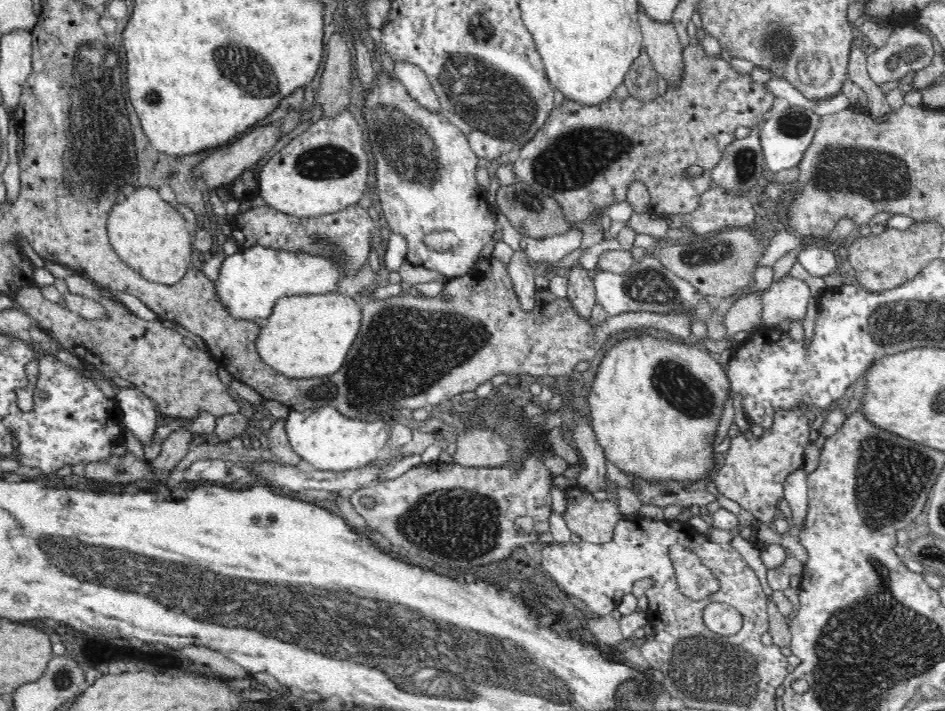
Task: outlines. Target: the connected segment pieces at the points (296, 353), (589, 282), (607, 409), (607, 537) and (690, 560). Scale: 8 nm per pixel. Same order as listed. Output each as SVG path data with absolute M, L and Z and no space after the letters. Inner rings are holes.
M340 292L326 296L286 296L274 304L270 318L266 318L268 320L266 328L262 326L258 332L254 350L268 366L278 370L286 378L334 376L344 368L348 354L352 352L358 336L362 334L362 314L364 314L362 304L358 304L354 298L342 296Z
M578 264L574 266L572 272L566 274L568 284L570 284L570 304L572 308L576 308L576 312L580 312L580 316L584 316L584 320L592 318L596 304L596 288L594 288L594 278L588 276L586 272L582 272L578 268Z
M654 336L626 338L612 346L600 362L594 384L590 384L590 414L598 444L606 450L608 462L614 462L624 474L646 482L696 480L710 474L712 434L728 402L728 378L720 362L702 350Z
M580 484L566 490L568 508L564 520L582 542L606 546L616 540L616 524L624 520L620 508L608 500L596 500L592 492Z
M684 544L670 546L670 562L674 564L676 582L682 596L694 602L702 602L702 600L712 602L712 598L720 594L722 590L720 580L692 548Z

